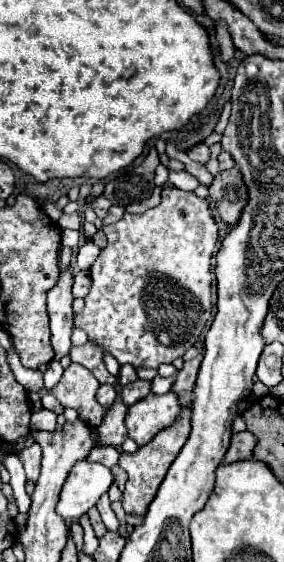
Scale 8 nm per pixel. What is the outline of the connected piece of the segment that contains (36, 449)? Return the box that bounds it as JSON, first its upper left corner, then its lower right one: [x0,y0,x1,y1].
[19,442,41,480]

